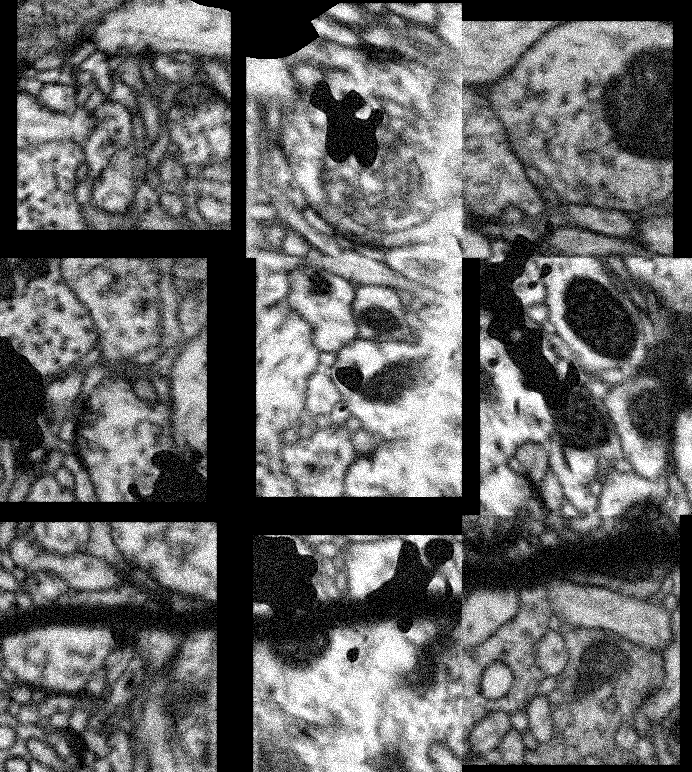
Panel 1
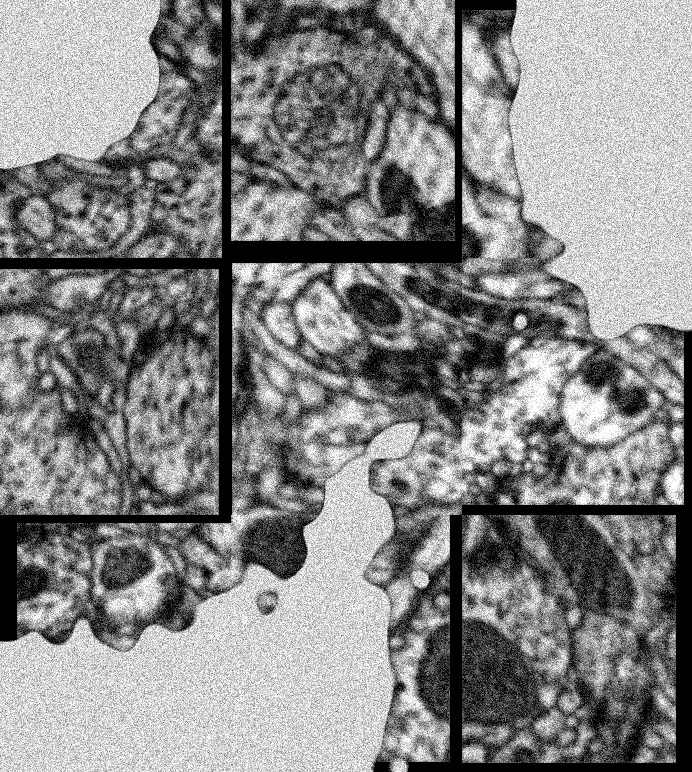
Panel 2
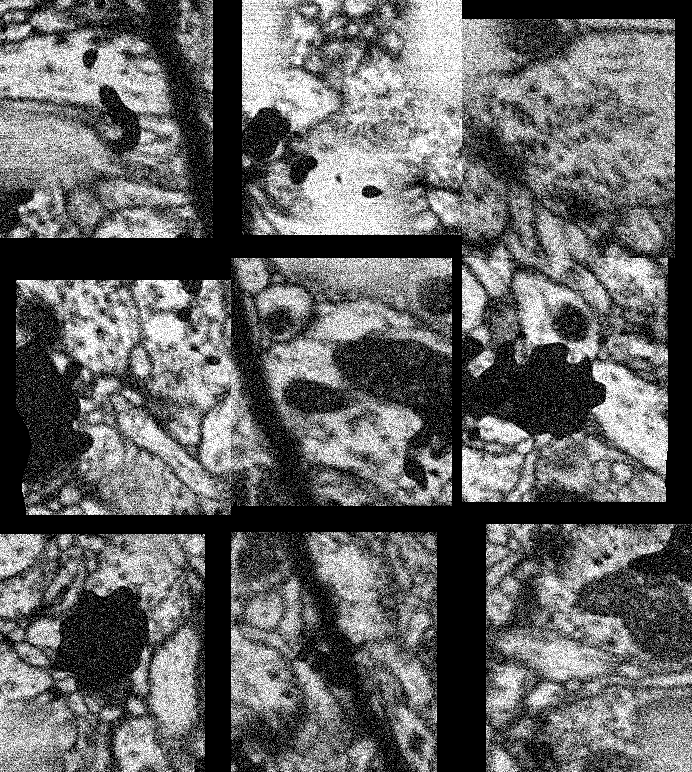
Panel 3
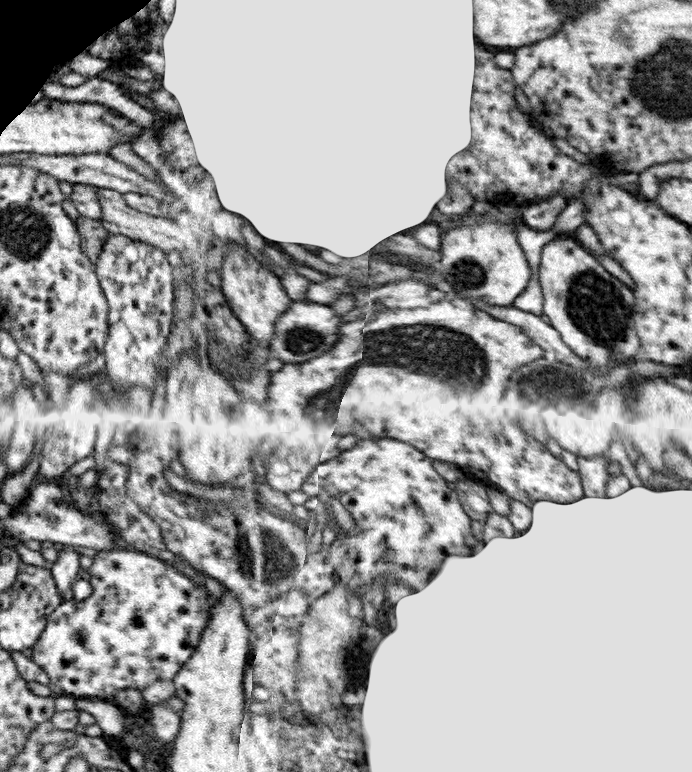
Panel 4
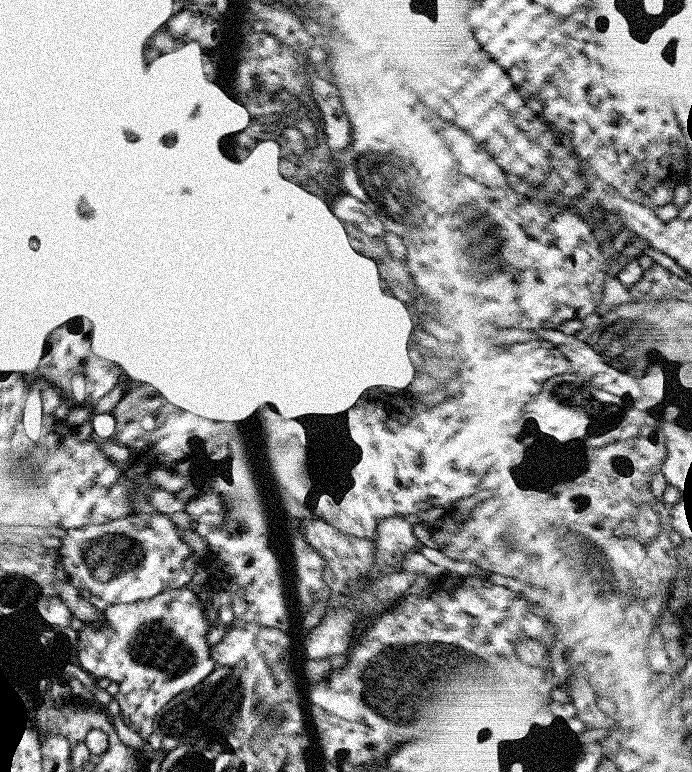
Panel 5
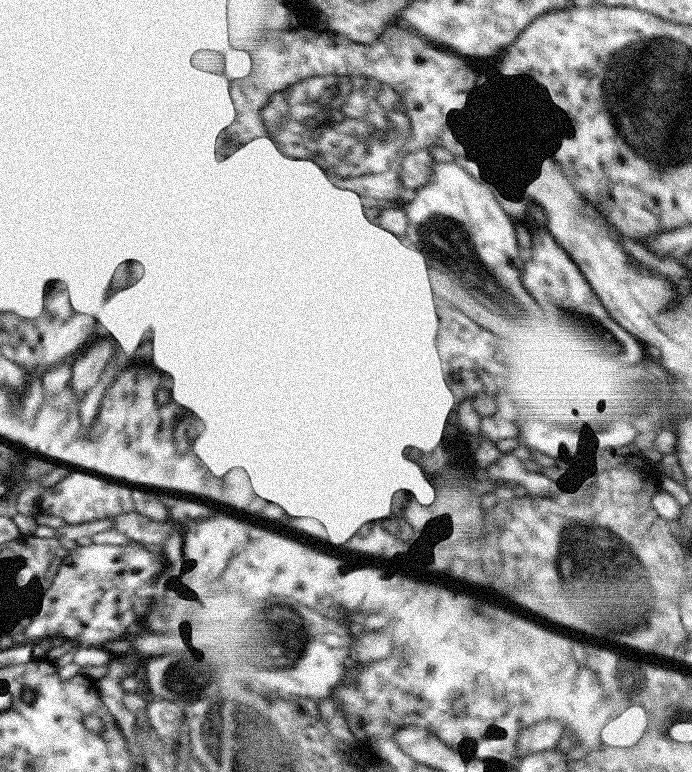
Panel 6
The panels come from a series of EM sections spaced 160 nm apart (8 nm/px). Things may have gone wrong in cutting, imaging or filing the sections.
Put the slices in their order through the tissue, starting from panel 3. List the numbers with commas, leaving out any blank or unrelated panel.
3, 4, 1, 6, 2, 5

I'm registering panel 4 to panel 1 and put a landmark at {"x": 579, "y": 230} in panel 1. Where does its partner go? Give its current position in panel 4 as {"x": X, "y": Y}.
{"x": 603, "y": 193}

